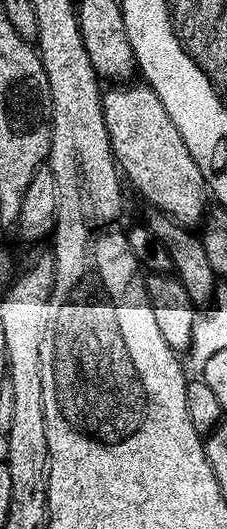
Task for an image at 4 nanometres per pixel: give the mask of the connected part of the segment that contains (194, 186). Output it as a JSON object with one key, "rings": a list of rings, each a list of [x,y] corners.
{"rings":[[[131,83],[129,86],[110,86],[102,93],[102,113],[108,130],[110,145],[114,151],[114,159],[121,175],[130,179],[130,184],[147,200],[151,209],[162,212],[171,220],[184,228],[197,229],[208,212],[208,185],[200,166],[192,158],[188,146],[184,146],[184,138],[180,138],[180,130],[172,122],[168,110],[164,110],[164,102],[160,102],[154,89],[145,83]]]}

